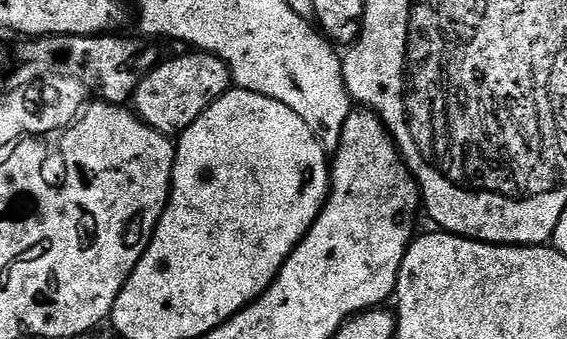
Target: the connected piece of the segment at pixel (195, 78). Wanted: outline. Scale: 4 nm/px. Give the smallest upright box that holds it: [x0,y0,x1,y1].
[133,50,232,134]

